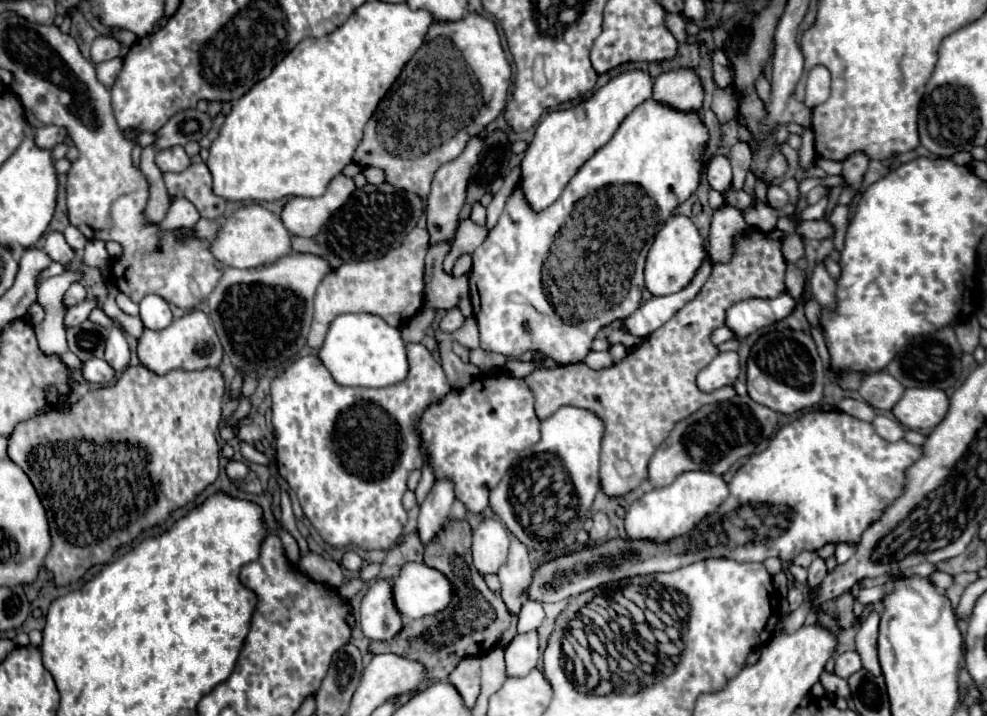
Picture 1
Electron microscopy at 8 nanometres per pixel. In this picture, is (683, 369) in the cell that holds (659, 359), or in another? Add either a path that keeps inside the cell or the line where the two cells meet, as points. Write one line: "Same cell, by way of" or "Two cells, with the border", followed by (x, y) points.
Same cell, by way of (674, 357)

